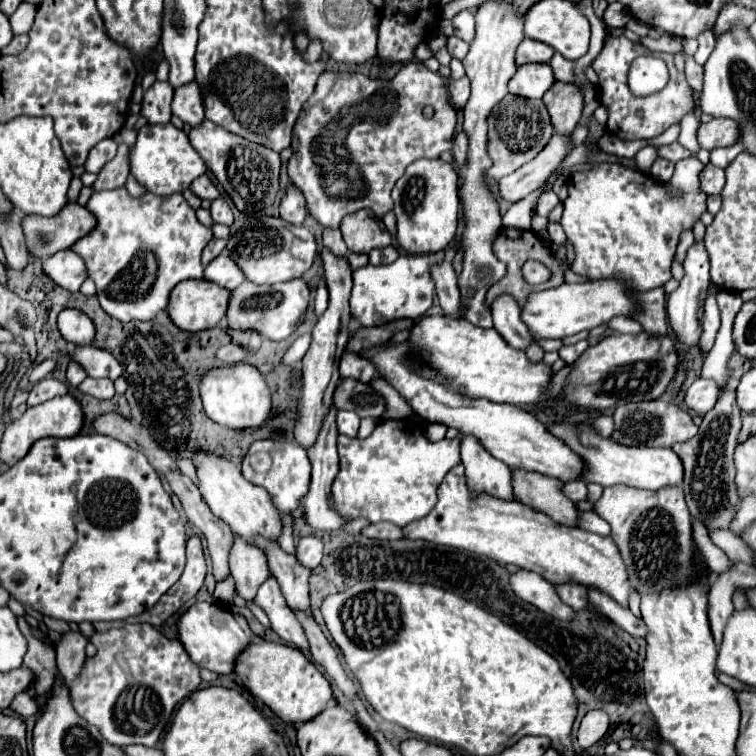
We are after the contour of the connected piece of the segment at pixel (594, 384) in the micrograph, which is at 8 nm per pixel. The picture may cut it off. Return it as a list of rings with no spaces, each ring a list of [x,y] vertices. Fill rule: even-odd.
[[[613,334],[589,346],[579,356],[565,384],[565,398],[571,404],[597,410],[609,410],[639,400],[655,400],[663,396],[669,382],[673,382],[677,366],[679,356],[671,334]]]

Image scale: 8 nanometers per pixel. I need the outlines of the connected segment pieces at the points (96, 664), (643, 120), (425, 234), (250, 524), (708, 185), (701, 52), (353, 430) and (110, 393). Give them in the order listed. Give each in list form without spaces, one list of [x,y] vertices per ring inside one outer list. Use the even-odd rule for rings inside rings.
[[[125,624],[123,628],[111,628],[107,632],[95,632],[91,642],[97,648],[97,654],[87,658],[83,670],[75,682],[69,684],[71,702],[75,710],[87,718],[87,722],[95,724],[103,738],[115,746],[155,746],[159,736],[163,734],[169,718],[173,714],[175,704],[183,702],[191,692],[195,692],[201,684],[199,666],[191,662],[185,648],[177,640],[169,640],[159,634],[151,624]],[[145,706],[153,708],[153,714],[147,712]]]
[[[611,36],[605,38],[605,46],[601,50],[601,54],[593,60],[593,70],[599,74],[599,88],[601,88],[601,104],[605,104],[609,108],[609,120],[607,120],[607,130],[611,134],[615,134],[617,138],[623,140],[635,140],[635,138],[653,138],[663,134],[671,124],[679,124],[681,118],[685,114],[689,114],[691,110],[695,110],[695,98],[693,98],[693,88],[687,84],[685,80],[685,72],[679,72],[673,66],[673,56],[665,54],[665,52],[651,52],[641,44],[631,42],[625,36]],[[637,56],[657,56],[661,60],[667,62],[669,66],[669,74],[671,80],[667,82],[667,86],[655,94],[649,94],[645,98],[637,98],[631,94],[629,86],[627,86],[627,72],[629,72],[629,64],[637,58]]]
[[[415,160],[393,188],[395,216],[397,216],[397,244],[409,254],[431,254],[445,250],[455,238],[459,222],[459,194],[457,172],[453,164],[437,160]]]
[[[199,450],[193,460],[195,460],[199,490],[203,494],[203,500],[207,502],[211,512],[215,512],[233,530],[233,534],[245,540],[251,540],[255,536],[263,536],[267,540],[279,540],[283,532],[283,520],[281,520],[281,512],[271,502],[267,490],[247,482],[241,474],[241,468],[235,466],[233,462],[227,462],[227,458],[215,456],[207,450]]]
[[[707,164],[701,170],[699,180],[701,180],[701,190],[705,194],[719,194],[725,186],[725,172],[713,164]]]
[[[707,28],[703,34],[699,34],[697,42],[699,42],[699,50],[697,50],[697,54],[695,54],[693,58],[695,58],[697,64],[703,66],[703,64],[707,62],[709,54],[711,54],[713,48],[715,48],[715,34],[713,34],[713,28]]]
[[[341,410],[337,414],[337,428],[339,428],[339,434],[345,434],[345,436],[355,438],[357,436],[357,430],[359,430],[359,416],[357,414],[351,414],[347,410]]]
[[[85,378],[79,384],[79,390],[85,394],[91,394],[95,398],[113,398],[115,396],[113,382],[107,378]]]

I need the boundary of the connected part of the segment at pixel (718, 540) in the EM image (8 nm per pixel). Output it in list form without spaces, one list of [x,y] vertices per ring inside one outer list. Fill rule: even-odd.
[[[721,528],[711,530],[711,532],[709,532],[709,538],[711,538],[711,542],[713,542],[715,546],[719,546],[731,560],[737,560],[737,562],[741,560],[741,562],[753,564],[753,562],[751,562],[753,558],[749,558],[749,556],[753,556],[753,554],[749,552],[747,546],[743,546],[743,542],[741,542],[731,530],[721,530]]]

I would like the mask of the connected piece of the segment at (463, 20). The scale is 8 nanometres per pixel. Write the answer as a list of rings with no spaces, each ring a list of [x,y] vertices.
[[[463,10],[453,18],[453,26],[455,26],[455,36],[471,42],[475,38],[475,14],[471,10]]]

